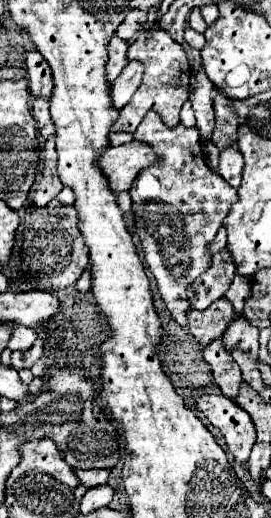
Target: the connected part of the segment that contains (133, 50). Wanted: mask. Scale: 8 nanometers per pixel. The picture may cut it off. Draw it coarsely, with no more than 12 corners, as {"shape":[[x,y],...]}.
{"shape":[[143,30],[127,52],[143,80],[111,132],[135,132],[149,110],[173,128],[189,100],[185,50]]}

